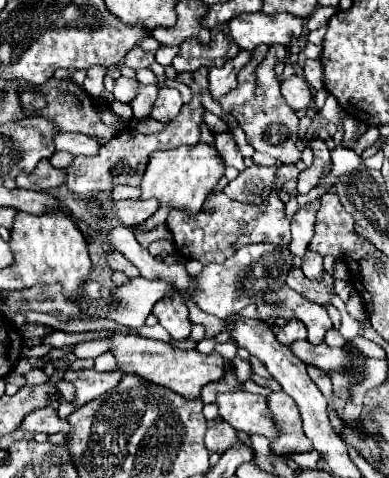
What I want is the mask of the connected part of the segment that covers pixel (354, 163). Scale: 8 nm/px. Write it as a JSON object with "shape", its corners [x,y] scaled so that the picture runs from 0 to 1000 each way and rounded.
{"shape":[[[877,303],[851,316],[851,333],[856,333],[856,354],[820,383],[820,395],[830,400],[825,408],[846,404],[846,395],[856,395],[882,366],[897,366],[897,362],[918,358],[923,349],[933,349],[933,328],[913,312],[887,312]]]}

